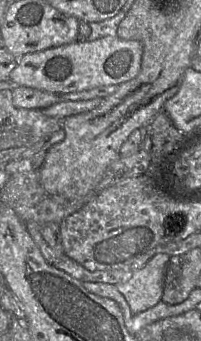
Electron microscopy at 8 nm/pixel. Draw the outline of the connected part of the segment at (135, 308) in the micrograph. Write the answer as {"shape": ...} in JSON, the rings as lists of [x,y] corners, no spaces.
{"shape":[[[157,253],[142,268],[130,272],[124,282],[116,285],[132,313],[138,314],[162,301],[169,260],[168,254]]]}

